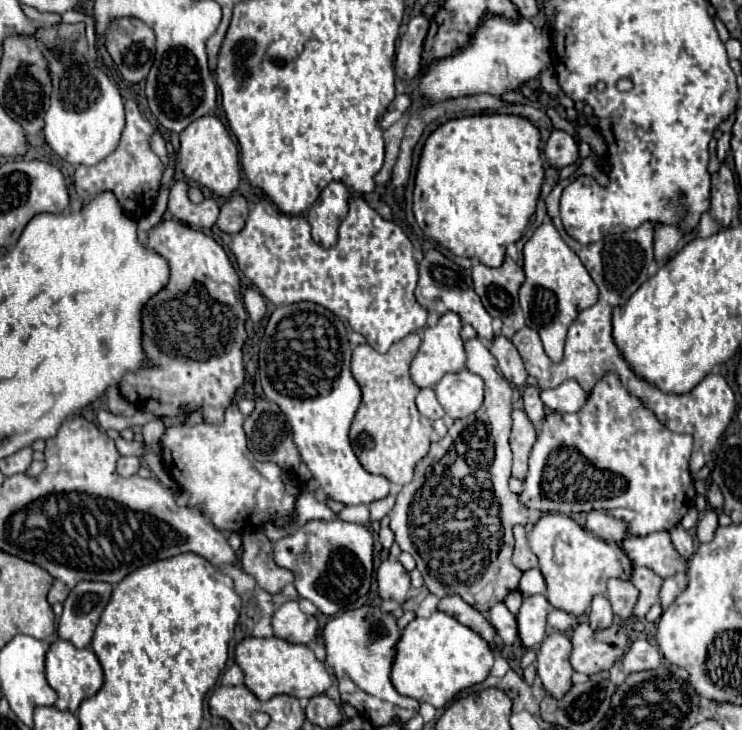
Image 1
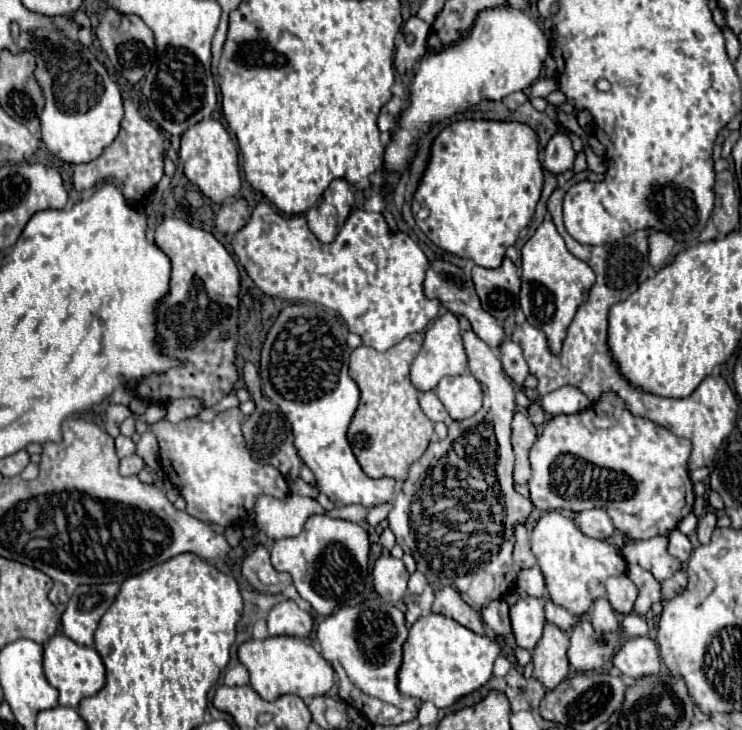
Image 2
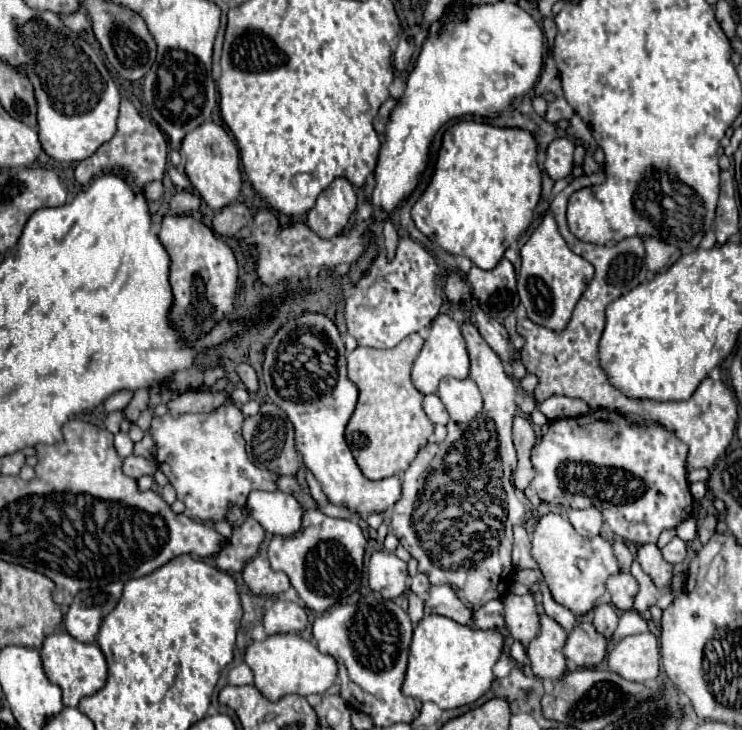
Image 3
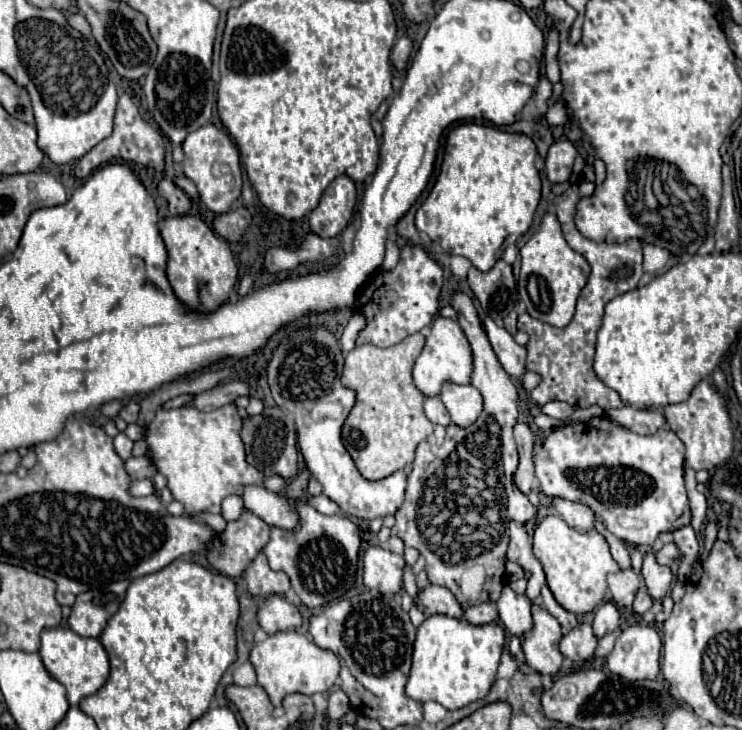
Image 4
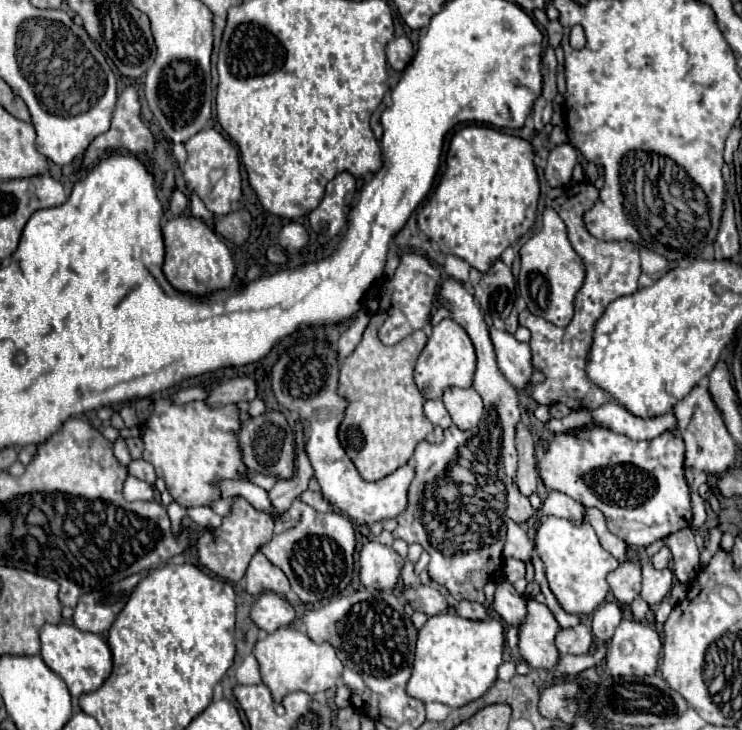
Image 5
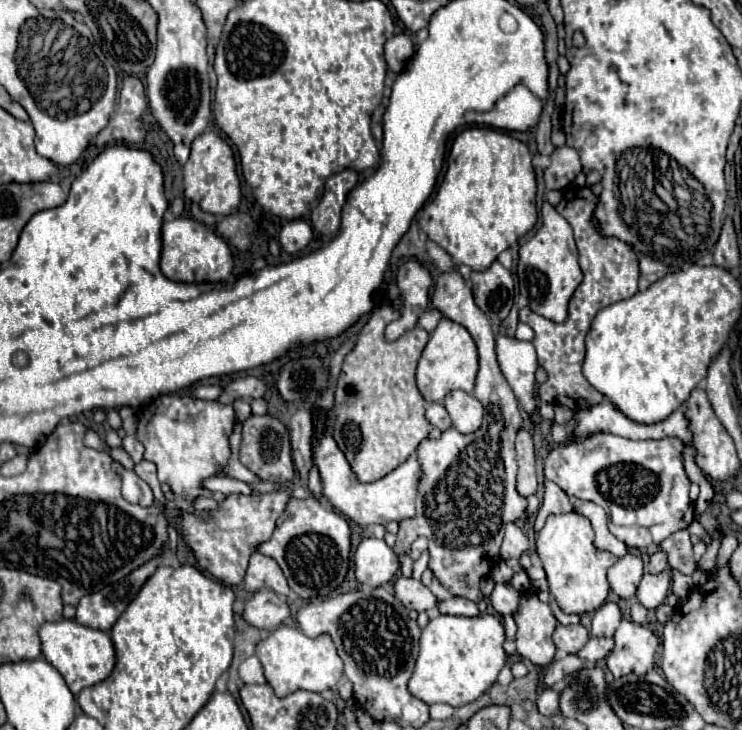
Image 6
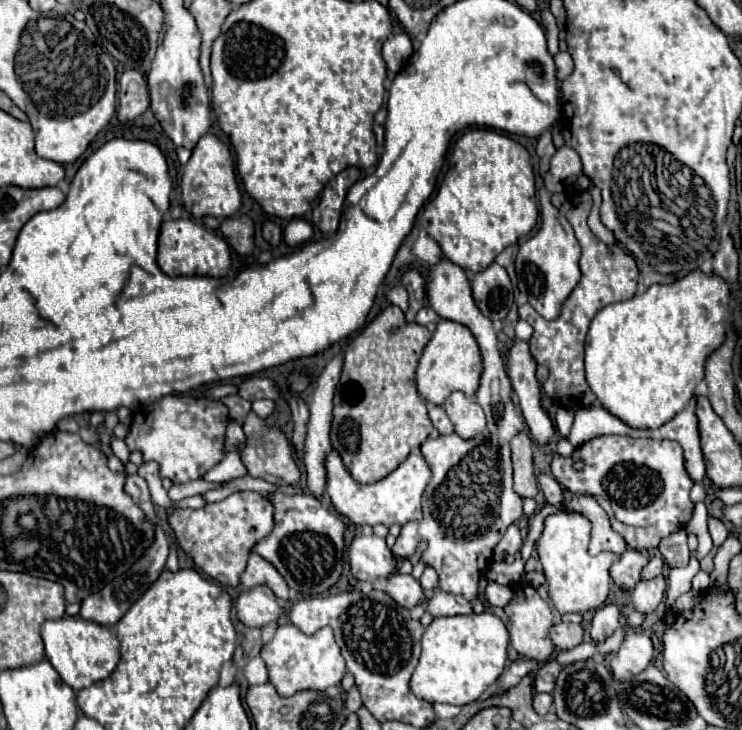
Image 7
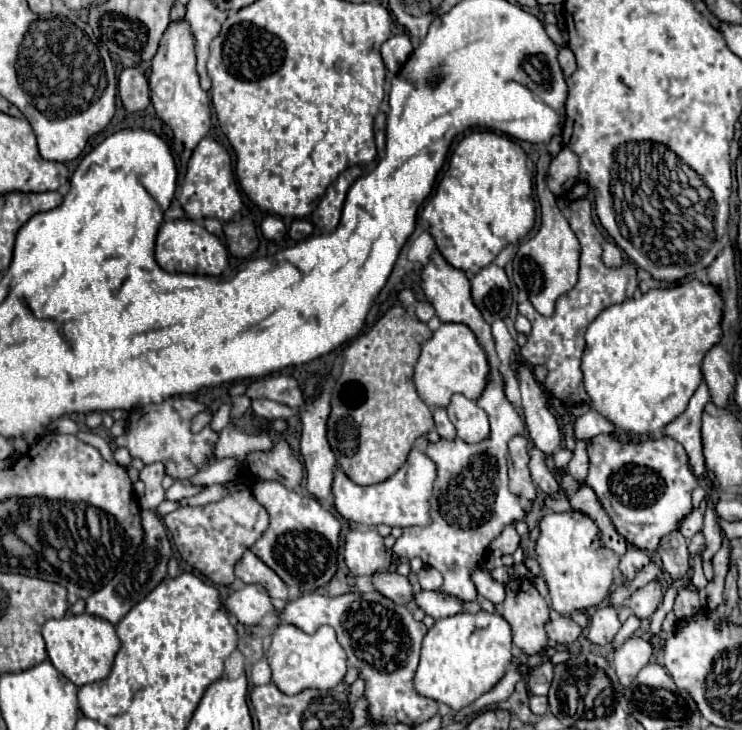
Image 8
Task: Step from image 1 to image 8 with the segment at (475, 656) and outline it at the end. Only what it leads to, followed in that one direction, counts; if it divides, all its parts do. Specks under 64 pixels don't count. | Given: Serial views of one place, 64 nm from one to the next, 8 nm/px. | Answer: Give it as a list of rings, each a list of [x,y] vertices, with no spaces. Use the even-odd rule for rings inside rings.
[[[484,610],[478,614],[460,612],[456,616],[436,620],[436,624],[424,636],[414,686],[418,694],[448,704],[452,710],[460,710],[492,690],[506,674],[506,666],[510,662],[512,628],[500,614],[490,614]]]

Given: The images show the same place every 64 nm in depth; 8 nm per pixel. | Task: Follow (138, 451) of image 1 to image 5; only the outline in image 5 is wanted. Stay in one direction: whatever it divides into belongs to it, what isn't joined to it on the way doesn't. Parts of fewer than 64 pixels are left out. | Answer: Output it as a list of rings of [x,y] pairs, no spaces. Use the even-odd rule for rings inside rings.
[[[118,438],[118,440],[114,442],[114,456],[116,456],[116,460],[118,460],[122,466],[128,466],[128,464],[132,462],[130,452],[128,452],[128,448],[126,448],[126,444],[124,444],[124,438]]]

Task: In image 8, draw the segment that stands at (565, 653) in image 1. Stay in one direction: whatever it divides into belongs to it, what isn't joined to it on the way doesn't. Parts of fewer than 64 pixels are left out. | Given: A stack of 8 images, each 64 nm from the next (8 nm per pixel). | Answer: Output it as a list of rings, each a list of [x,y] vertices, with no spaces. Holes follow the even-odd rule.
[[[514,578],[510,582],[504,584],[506,586],[506,600],[502,604],[496,604],[496,612],[500,612],[512,626],[514,630],[514,644],[528,656],[540,652],[546,648],[546,618],[548,618],[548,604],[546,600],[540,596],[540,592],[536,590],[536,586],[526,580],[526,578]]]

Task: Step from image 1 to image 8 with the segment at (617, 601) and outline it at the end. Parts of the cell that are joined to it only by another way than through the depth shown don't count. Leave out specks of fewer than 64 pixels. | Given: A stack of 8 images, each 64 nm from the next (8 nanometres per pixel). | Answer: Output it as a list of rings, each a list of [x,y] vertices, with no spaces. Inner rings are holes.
[[[628,546],[626,554],[620,558],[620,570],[622,574],[630,580],[636,576],[636,572],[640,568],[644,568],[646,564],[650,564],[650,556],[646,550],[640,550],[640,548],[634,548],[634,546]]]

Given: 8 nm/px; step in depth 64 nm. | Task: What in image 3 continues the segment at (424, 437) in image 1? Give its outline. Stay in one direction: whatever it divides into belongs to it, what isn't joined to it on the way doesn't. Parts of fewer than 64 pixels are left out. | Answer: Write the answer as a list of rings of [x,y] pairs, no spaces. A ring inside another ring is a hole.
[[[410,334],[390,350],[358,346],[348,354],[348,380],[358,388],[358,404],[344,436],[358,468],[368,480],[400,476],[434,432],[434,424],[422,410],[424,394],[410,382],[410,368],[422,344],[420,334]]]

